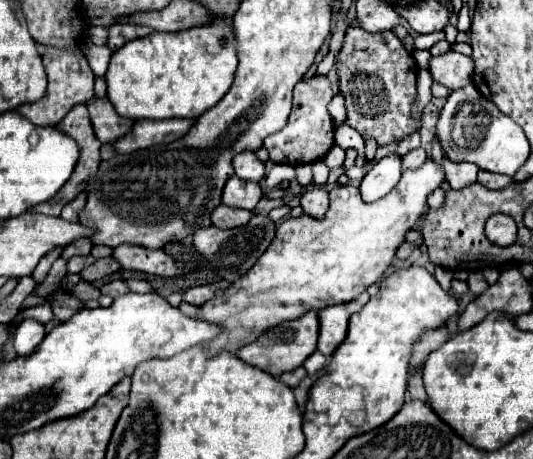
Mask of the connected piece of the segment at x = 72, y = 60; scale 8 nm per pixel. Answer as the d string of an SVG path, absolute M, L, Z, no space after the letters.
M48 49L42 55L42 59L44 59L46 75L48 75L46 95L40 101L20 105L16 111L20 115L24 115L28 121L32 121L34 125L40 125L40 127L56 127L74 105L88 103L94 97L94 73L92 73L86 57L82 53L78 55L76 51Z

